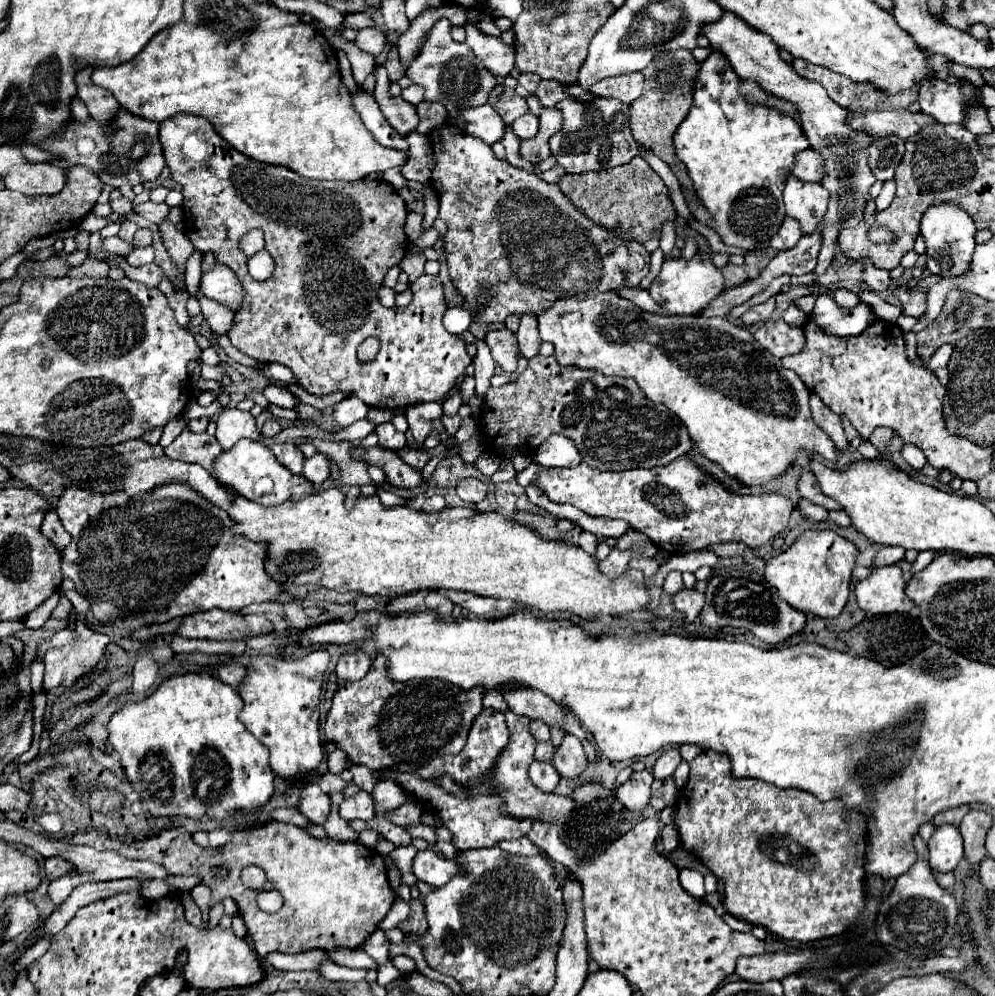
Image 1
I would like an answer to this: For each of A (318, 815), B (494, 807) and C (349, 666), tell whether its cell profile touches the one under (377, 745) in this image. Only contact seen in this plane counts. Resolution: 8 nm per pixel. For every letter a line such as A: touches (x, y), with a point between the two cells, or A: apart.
A: apart
B: touches (446, 754)
C: touches (359, 679)

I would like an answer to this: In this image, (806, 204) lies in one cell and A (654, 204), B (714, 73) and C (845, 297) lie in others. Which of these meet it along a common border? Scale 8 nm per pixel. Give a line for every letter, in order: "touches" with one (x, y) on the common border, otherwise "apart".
A: apart
B: touches (783, 198)
C: apart

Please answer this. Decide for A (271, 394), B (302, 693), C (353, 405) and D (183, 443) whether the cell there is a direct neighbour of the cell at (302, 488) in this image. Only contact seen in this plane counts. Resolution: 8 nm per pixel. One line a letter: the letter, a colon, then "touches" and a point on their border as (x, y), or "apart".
A: apart
B: apart
C: apart
D: touches (215, 461)

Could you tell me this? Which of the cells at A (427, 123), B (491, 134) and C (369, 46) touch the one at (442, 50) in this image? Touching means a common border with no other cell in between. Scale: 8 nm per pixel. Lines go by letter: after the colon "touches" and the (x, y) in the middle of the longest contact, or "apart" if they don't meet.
A: touches (440, 103)
B: touches (471, 107)
C: apart

